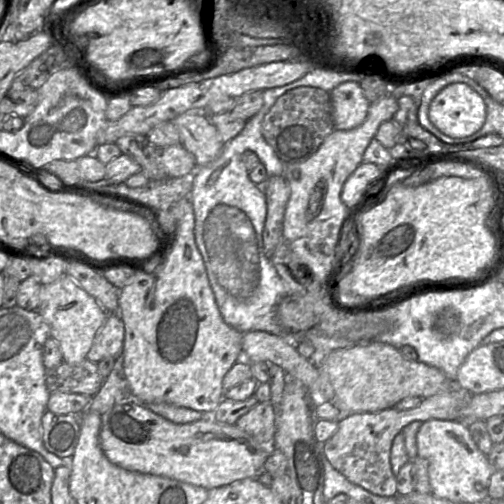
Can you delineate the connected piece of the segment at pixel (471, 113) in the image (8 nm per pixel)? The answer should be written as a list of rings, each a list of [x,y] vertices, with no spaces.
[[[465,83],[443,88],[429,106],[430,121],[444,134],[463,138],[478,132],[486,121],[482,97]]]

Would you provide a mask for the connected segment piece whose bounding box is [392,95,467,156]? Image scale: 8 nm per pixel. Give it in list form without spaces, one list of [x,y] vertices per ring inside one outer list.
[[[398,96],[398,110],[392,120],[399,126],[398,143],[409,143],[418,150],[437,152],[437,156],[466,151],[466,144],[448,144],[423,128],[418,121],[417,102],[411,96]]]

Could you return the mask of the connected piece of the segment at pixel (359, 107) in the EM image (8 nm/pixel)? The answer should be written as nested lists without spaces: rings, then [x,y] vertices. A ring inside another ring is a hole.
[[[354,81],[340,83],[329,93],[334,129],[350,130],[365,121],[370,102],[359,83]]]

